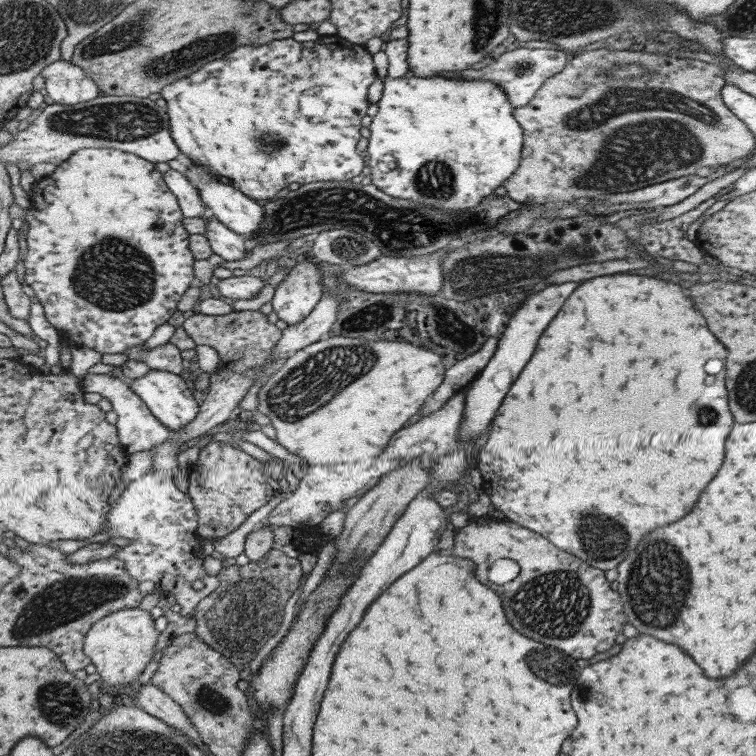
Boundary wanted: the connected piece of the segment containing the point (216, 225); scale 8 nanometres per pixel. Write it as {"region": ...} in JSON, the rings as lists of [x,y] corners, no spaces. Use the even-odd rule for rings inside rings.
{"region":[[[210,218],[205,219],[206,232],[204,238],[212,250],[212,254],[220,256],[223,260],[241,260],[245,258],[245,240],[228,230],[221,222]]]}

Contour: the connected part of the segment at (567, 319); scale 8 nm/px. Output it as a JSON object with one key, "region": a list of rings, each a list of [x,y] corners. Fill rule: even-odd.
{"region":[[[599,276],[583,282],[573,290],[573,294],[565,300],[561,310],[539,336],[533,356],[507,392],[509,398],[503,398],[497,407],[473,461],[473,467],[477,468],[482,478],[482,492],[489,496],[492,506],[503,513],[504,520],[540,534],[559,549],[587,562],[588,566],[613,570],[619,562],[623,562],[623,554],[629,554],[643,536],[647,536],[657,526],[661,528],[681,520],[691,510],[691,506],[695,506],[699,494],[723,462],[723,444],[733,426],[723,382],[727,350],[708,328],[697,324],[695,309],[688,292],[677,283],[669,284],[647,276]],[[709,360],[713,360],[717,366],[715,374],[705,370]]]}

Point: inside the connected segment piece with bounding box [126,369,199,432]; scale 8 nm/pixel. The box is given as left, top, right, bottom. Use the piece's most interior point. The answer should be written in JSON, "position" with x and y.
{"position":[166,396]}

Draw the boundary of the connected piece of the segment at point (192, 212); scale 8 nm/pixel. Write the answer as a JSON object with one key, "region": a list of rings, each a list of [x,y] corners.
{"region":[[[169,169],[167,172],[163,172],[162,179],[167,189],[177,199],[183,217],[199,218],[203,216],[205,208],[203,208],[203,203],[199,199],[199,191],[191,185],[184,174]]]}

